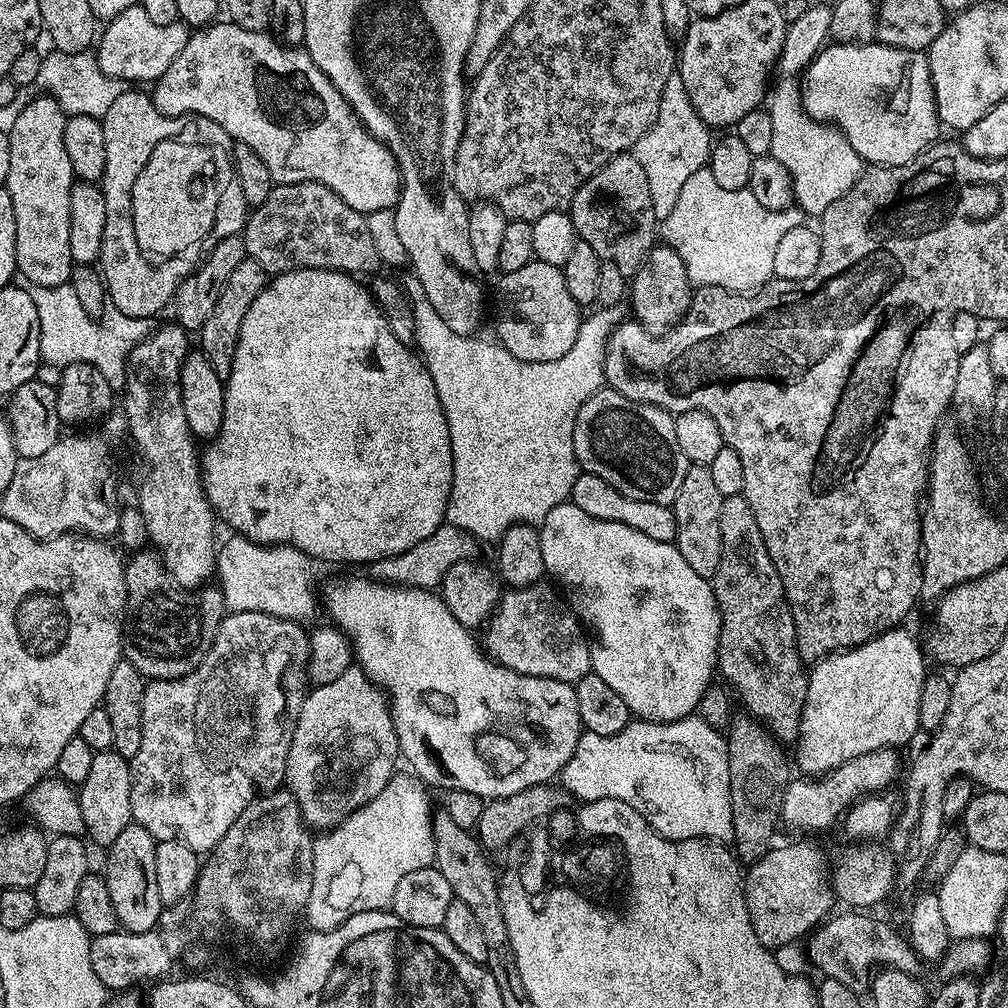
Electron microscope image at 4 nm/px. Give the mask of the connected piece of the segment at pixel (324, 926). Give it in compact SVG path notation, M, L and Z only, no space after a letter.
M419 779L386 782L382 794L346 817L335 828L329 828L314 840L314 886L306 909L308 928L313 932L329 932L344 920L359 912L378 912L389 907L394 898L394 884L406 874L423 872L433 867L434 834L432 833L433 805L428 805L429 789Z

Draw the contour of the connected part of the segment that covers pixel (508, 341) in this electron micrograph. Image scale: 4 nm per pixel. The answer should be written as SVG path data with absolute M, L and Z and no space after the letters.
M532 259L522 270L505 272L499 277L500 289L496 292L496 336L495 339L514 358L522 358L526 362L554 362L574 346L574 338L578 338L578 330L582 323L582 308L570 298L570 290L566 290L564 269L550 266L550 262Z

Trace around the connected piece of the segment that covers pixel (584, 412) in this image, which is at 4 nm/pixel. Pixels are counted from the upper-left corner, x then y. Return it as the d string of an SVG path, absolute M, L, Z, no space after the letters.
M607 386L594 393L578 410L578 418L574 422L574 454L581 469L614 486L626 498L642 498L642 502L658 502L672 505L676 501L678 486L682 486L682 478L686 478L689 468L686 454L678 447L678 437L674 435L673 413L656 408L653 404L639 404Z

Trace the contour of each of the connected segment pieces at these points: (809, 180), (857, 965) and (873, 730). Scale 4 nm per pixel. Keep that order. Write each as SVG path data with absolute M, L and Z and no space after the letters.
M780 78L777 81L777 84L775 81L771 85L770 95L766 100L771 127L774 130L770 137L770 155L782 162L782 166L786 166L790 174L795 207L809 217L819 218L831 204L842 198L842 194L850 191L854 182L858 182L866 165L839 128L812 120L804 113L800 101L800 86L795 79Z
M844 910L841 916L835 916L825 919L806 940L807 963L813 964L821 972L821 977L837 980L850 986L850 990L864 994L869 991L870 981L877 969L893 968L915 973L916 967L921 967L922 961L912 945L901 933L899 936L894 932L890 925L852 910Z
M897 626L891 628L888 632L883 632L881 636L876 636L872 640L866 641L864 644L859 644L856 648L846 648L843 652L835 652L829 656L823 656L821 660L815 661L811 665L808 672L808 689L806 690L806 702L802 710L802 722L800 723L800 735L794 741L796 747L796 760L794 756L794 764L801 768L803 775L808 778L819 778L827 773L832 772L838 766L842 766L846 762L850 762L854 758L858 758L858 754L866 754L873 752L879 748L895 748L899 749L900 744L908 744L915 738L916 732L921 731L920 723L918 722L918 701L922 694L922 682L926 675L924 669L924 660L926 661L926 652L920 644L908 632L903 632L903 627Z

